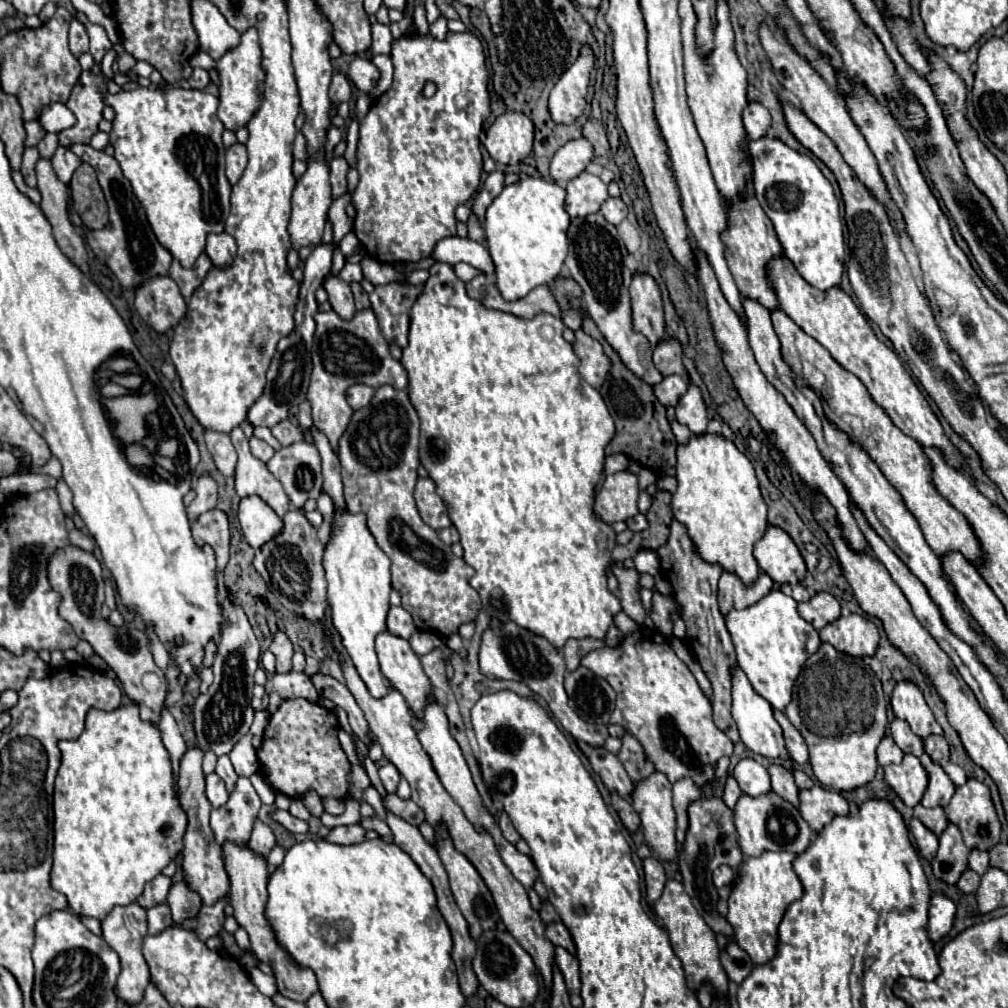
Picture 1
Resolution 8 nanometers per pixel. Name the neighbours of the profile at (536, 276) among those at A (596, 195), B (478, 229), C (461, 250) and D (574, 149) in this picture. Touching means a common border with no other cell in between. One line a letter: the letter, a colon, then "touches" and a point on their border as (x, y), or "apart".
A: touches (564, 203)
B: touches (484, 231)
C: touches (490, 257)
D: touches (558, 183)

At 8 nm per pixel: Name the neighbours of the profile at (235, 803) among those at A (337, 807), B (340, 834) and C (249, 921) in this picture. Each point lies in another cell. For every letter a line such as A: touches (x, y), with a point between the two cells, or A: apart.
A: apart
B: apart
C: touches (235, 842)

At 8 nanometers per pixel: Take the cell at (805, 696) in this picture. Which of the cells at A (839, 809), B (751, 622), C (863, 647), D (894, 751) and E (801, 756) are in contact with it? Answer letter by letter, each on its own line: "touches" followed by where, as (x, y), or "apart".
A: touches (832, 788)
B: touches (798, 675)
C: touches (843, 651)
D: touches (876, 750)
E: touches (799, 732)

